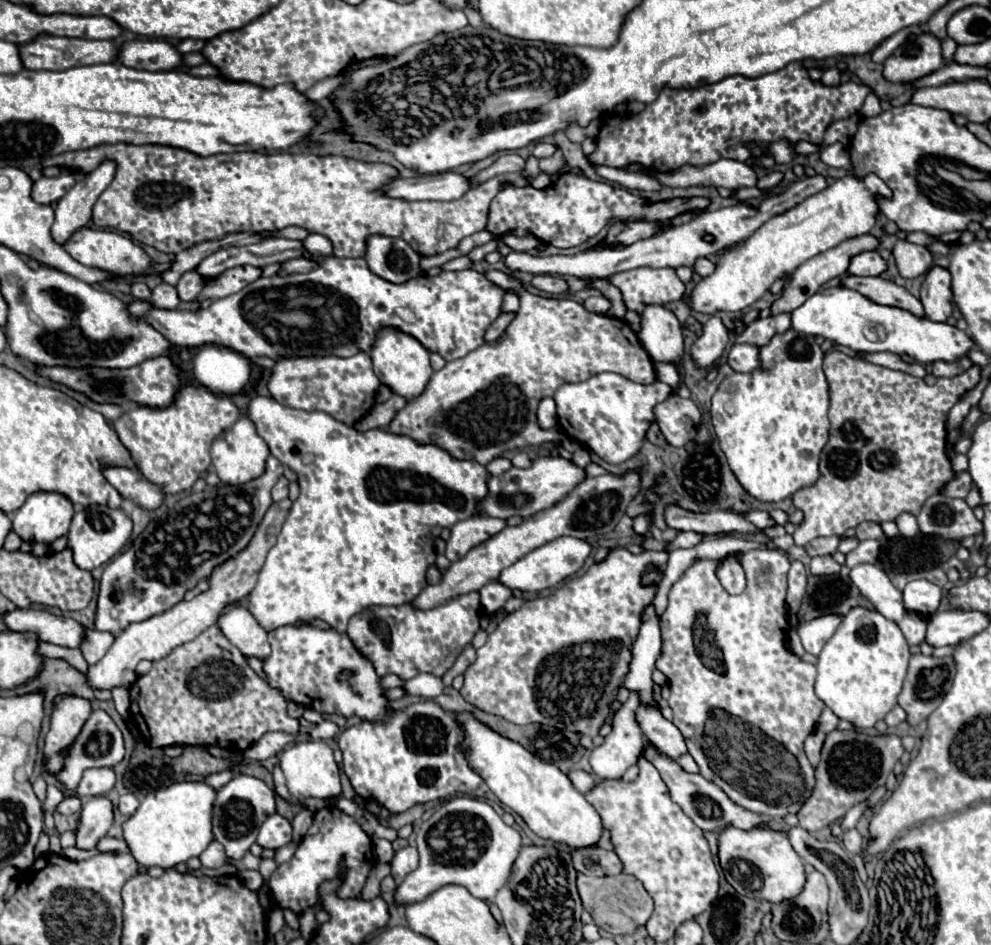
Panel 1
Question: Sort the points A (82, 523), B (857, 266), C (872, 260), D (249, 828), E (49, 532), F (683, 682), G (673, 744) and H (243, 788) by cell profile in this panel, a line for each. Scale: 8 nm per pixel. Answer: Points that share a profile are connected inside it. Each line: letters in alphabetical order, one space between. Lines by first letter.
A
B C
D H
E
F
G

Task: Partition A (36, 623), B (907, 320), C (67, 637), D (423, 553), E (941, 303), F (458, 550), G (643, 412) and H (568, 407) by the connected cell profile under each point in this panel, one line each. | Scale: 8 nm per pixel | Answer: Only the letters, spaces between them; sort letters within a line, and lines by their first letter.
A C
B
D
E
F
G H

